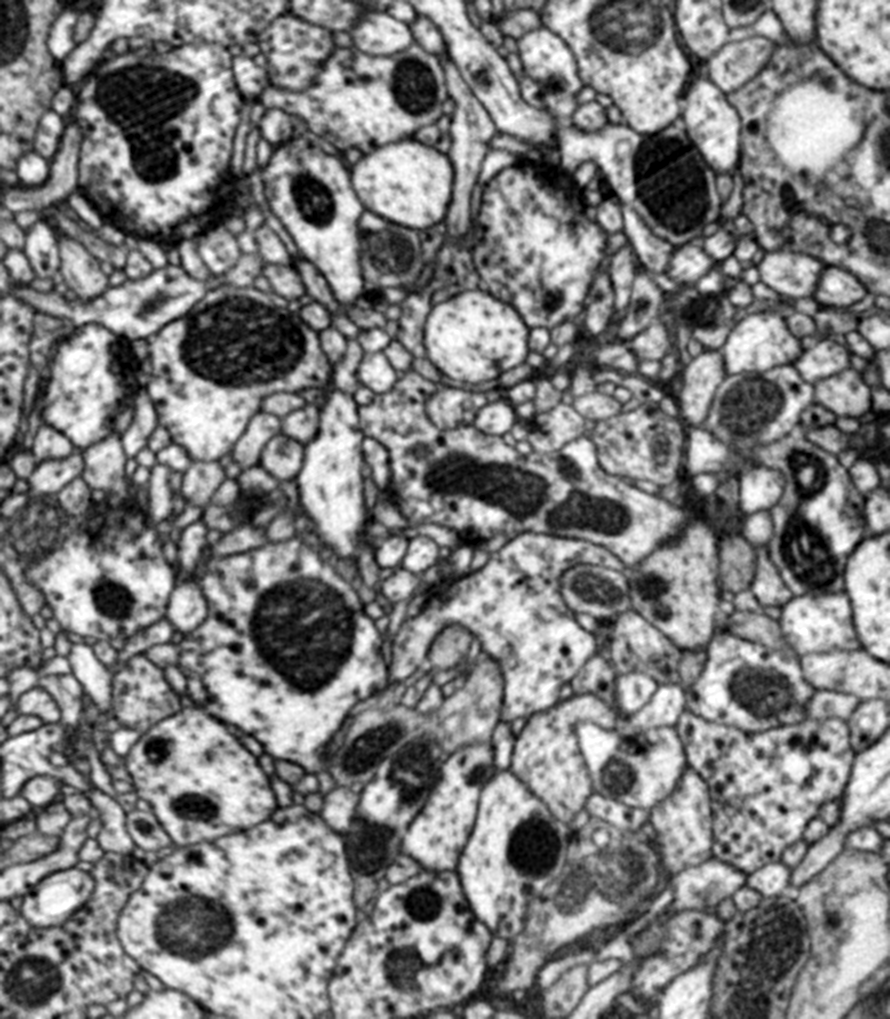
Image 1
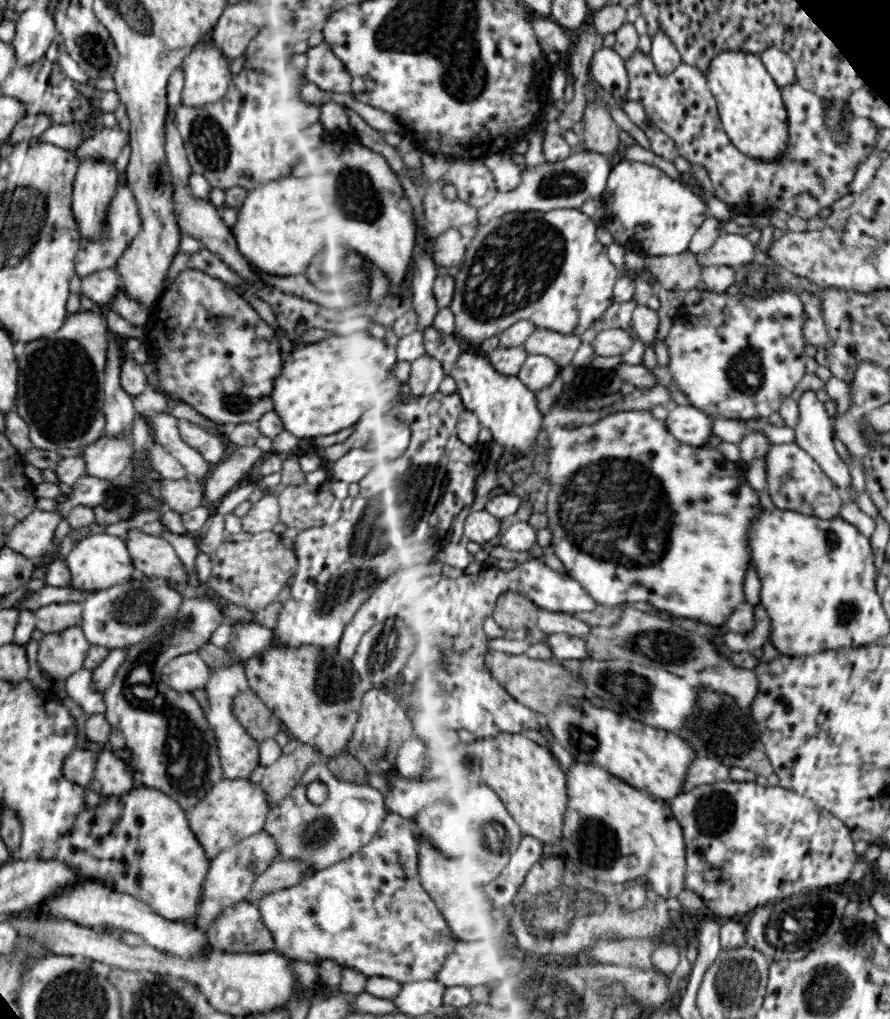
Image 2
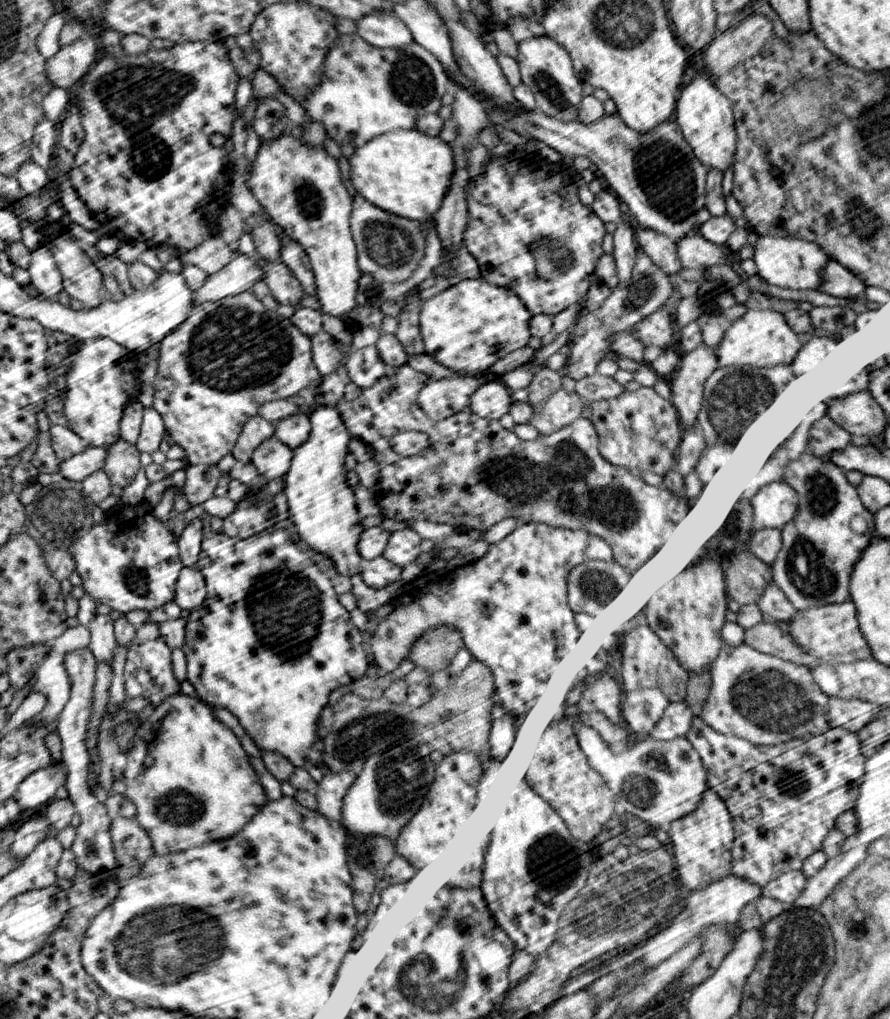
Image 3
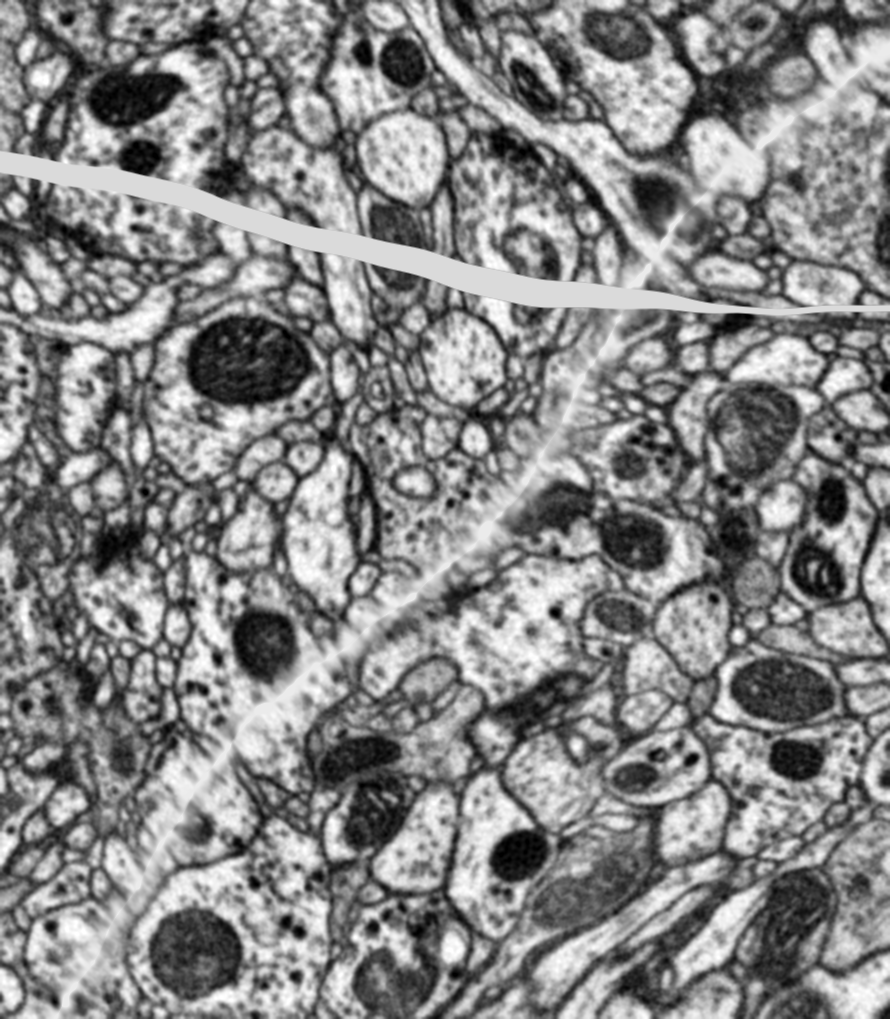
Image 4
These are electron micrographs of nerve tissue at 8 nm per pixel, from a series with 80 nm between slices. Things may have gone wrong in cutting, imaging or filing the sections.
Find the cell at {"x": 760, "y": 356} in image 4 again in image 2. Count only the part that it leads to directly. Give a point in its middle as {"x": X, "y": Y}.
{"x": 101, "y": 561}

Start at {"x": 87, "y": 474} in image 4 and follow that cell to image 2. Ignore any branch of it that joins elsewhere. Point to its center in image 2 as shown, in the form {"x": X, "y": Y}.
{"x": 728, "y": 250}

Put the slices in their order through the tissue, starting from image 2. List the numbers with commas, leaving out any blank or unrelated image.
2, 1, 3, 4

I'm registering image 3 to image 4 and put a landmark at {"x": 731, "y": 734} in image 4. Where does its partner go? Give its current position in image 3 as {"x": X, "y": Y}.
{"x": 729, "y": 749}

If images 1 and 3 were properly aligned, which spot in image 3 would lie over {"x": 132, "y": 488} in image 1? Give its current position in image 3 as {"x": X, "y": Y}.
{"x": 144, "y": 479}

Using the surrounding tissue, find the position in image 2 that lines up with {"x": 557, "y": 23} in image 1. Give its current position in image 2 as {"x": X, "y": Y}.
{"x": 66, "y": 183}

